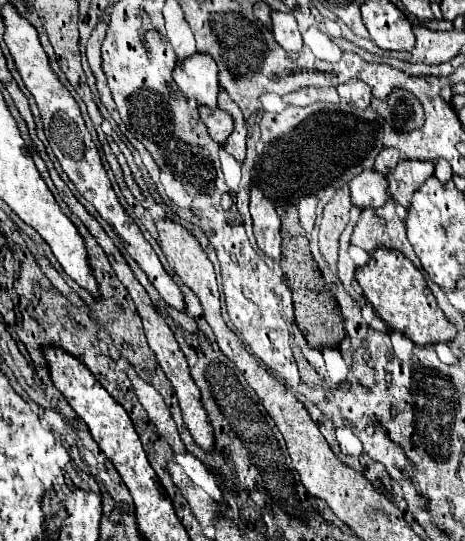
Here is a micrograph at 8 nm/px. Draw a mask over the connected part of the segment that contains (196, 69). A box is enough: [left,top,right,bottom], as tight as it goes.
[174,53,220,109]

